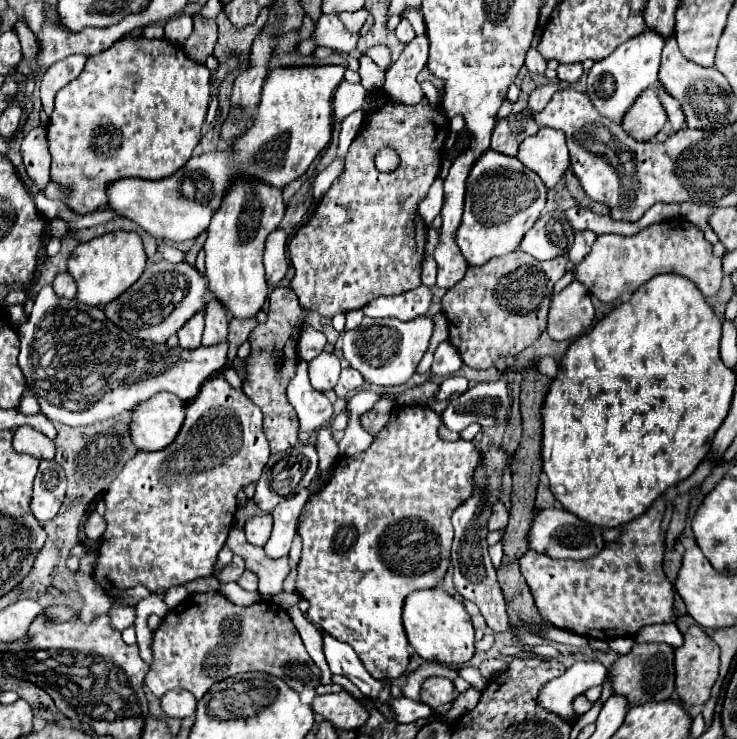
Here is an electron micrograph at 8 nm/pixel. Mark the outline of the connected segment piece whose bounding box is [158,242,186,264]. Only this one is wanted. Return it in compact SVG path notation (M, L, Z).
M160 242L160 244L158 244L158 250L160 250L162 258L164 258L164 260L168 260L168 262L172 262L172 264L186 262L186 260L184 260L184 252L180 252L180 250L172 248L172 246L166 246L164 242Z

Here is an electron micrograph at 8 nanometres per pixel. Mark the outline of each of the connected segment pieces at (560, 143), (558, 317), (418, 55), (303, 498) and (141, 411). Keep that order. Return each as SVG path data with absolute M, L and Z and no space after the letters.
M540 128L536 136L530 136L520 144L518 160L534 170L546 188L554 188L570 164L564 132Z
M574 280L552 298L546 332L552 340L570 340L584 334L592 322L594 306L590 294L582 282Z
M424 34L416 36L414 42L406 44L400 58L386 72L386 94L400 104L420 104L424 100L424 92L416 82L418 72L428 62L428 38Z
M302 488L294 498L286 498L280 502L272 516L274 516L274 530L270 540L264 544L264 552L270 558L280 558L290 552L292 538L296 534L296 520L304 508L304 504L310 498L310 488Z
M160 392L140 404L132 418L132 440L138 450L164 450L178 436L186 416L186 404L168 392Z

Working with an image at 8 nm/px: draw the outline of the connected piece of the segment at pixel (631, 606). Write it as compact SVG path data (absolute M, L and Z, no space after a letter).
M660 496L654 506L644 512L644 516L624 524L616 542L606 544L596 556L590 560L554 560L540 552L528 550L520 558L520 572L526 578L526 584L532 592L534 604L540 616L556 628L570 630L580 636L590 636L594 640L612 640L616 636L632 636L642 626L656 622L676 622L674 614L674 592L672 584L662 570L664 556L664 536L662 536L662 518L666 512L666 498Z

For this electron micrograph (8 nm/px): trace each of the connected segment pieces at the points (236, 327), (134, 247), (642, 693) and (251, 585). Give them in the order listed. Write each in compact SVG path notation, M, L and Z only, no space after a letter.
M256 316L252 318L232 318L230 326L228 326L228 360L232 360L232 356L236 356L236 350L242 342L248 340L250 332L256 328Z
M116 230L78 244L68 260L68 272L74 276L78 284L76 300L90 306L108 304L108 300L120 296L120 292L128 290L140 278L144 264L146 264L146 252L136 232Z
M634 644L632 650L620 656L608 668L612 694L624 696L628 708L640 706L646 702L662 702L674 694L674 648L668 644Z
M246 570L246 572L240 576L238 584L240 584L244 590L250 590L250 592L256 592L256 590L258 590L258 580L256 580L256 574L254 574L254 572L250 572L250 570Z

